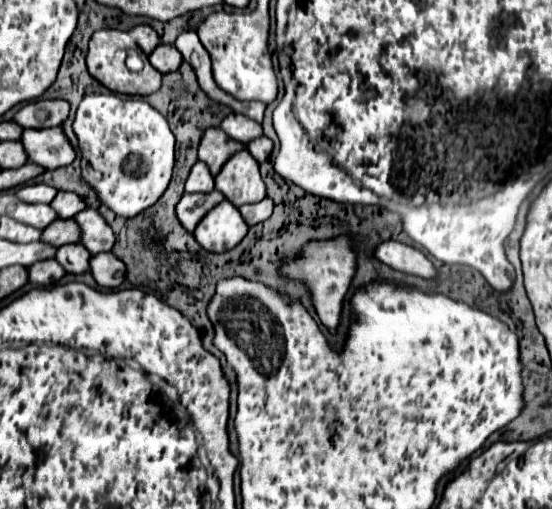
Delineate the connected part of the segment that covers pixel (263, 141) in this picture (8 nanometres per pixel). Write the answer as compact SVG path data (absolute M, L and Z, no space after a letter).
M260 136L258 140L252 140L248 144L248 152L258 160L258 162L264 162L274 150L274 142L268 138L268 136Z

